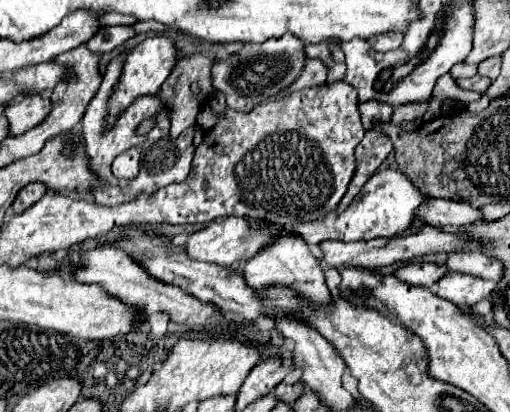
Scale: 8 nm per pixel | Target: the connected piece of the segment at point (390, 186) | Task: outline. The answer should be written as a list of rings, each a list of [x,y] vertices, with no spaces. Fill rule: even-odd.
[[[384,169],[384,171],[376,171],[376,175],[372,175],[372,179],[364,183],[362,191],[354,197],[354,201],[344,213],[328,215],[322,221],[300,223],[292,227],[292,231],[310,245],[316,245],[326,239],[360,241],[360,239],[374,239],[374,237],[392,237],[412,225],[416,209],[424,199],[426,197],[400,171]]]

